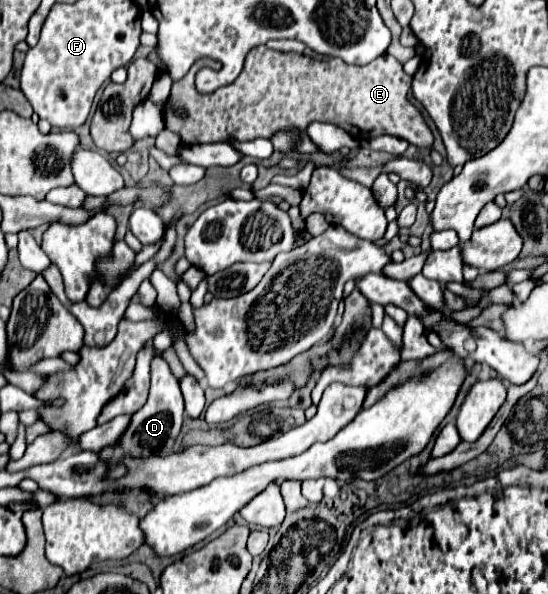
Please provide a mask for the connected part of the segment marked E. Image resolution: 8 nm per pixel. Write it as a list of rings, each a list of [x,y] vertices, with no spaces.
[[[260,45],[260,47],[254,47],[246,55],[244,69],[236,77],[234,83],[224,85],[224,87],[220,87],[208,95],[200,95],[194,87],[194,75],[200,67],[212,67],[218,71],[220,63],[214,59],[202,57],[190,67],[190,71],[178,83],[172,85],[172,99],[170,101],[178,107],[188,109],[188,117],[174,117],[170,113],[166,117],[166,127],[172,129],[174,133],[178,133],[184,145],[222,143],[222,141],[228,141],[230,137],[236,137],[238,141],[250,141],[256,137],[270,139],[274,135],[274,131],[278,131],[278,127],[298,127],[302,131],[302,139],[298,143],[298,153],[314,153],[316,147],[312,145],[312,141],[308,139],[308,135],[304,131],[306,131],[308,123],[324,121],[324,123],[332,123],[332,125],[342,127],[344,131],[348,131],[358,141],[390,133],[390,135],[406,139],[408,143],[412,143],[416,147],[424,147],[424,149],[432,147],[432,131],[424,123],[420,111],[408,101],[412,77],[406,75],[402,69],[402,63],[396,61],[388,53],[380,55],[378,59],[370,61],[364,67],[358,67],[358,65],[346,65],[340,59],[318,61],[318,59],[310,59],[306,55],[280,53],[280,51],[272,51],[264,45]]]

